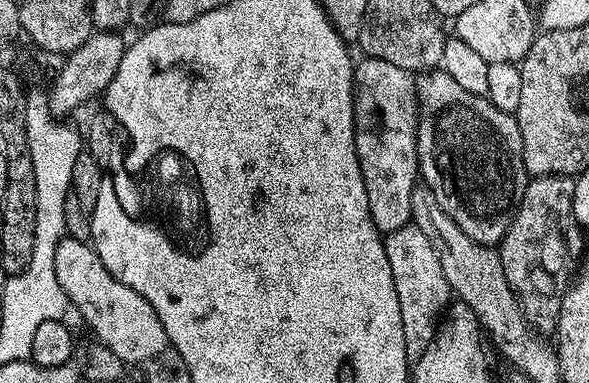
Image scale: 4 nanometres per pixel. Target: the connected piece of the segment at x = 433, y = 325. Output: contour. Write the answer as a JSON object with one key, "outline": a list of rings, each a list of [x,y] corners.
{"outline":[[[412,224],[395,228],[395,232],[384,235],[387,264],[391,264],[391,280],[395,282],[395,296],[399,296],[399,313],[403,318],[403,340],[405,341],[406,358],[415,363],[427,344],[437,334],[443,315],[451,305],[451,291],[447,276],[443,276],[443,264],[439,264],[439,252],[431,248],[431,240]]]}

